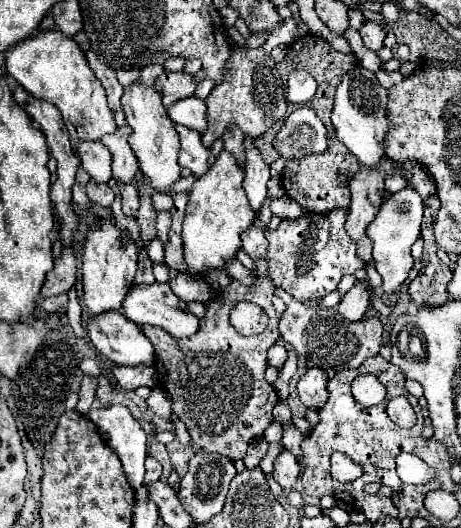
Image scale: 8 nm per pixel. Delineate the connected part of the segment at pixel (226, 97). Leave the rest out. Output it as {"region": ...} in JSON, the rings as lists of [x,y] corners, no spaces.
{"region":[[[260,48],[256,50],[234,50],[228,64],[228,72],[222,84],[214,86],[210,96],[206,98],[208,104],[208,130],[202,134],[202,144],[210,148],[214,140],[222,138],[226,128],[238,126],[246,136],[258,138],[268,132],[276,122],[284,121],[287,114],[286,90],[284,82],[280,80],[278,68],[274,60],[264,54]]]}

